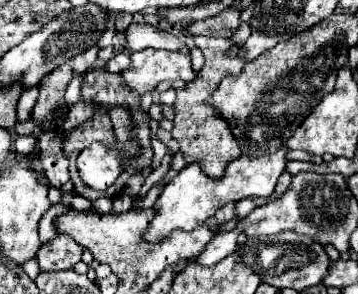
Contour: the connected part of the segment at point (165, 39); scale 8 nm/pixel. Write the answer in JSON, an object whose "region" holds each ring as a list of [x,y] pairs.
{"region":[[[132,23],[126,31],[126,39],[128,39],[128,51],[140,51],[140,49],[152,47],[152,49],[180,51],[180,53],[190,55],[188,45],[180,37],[166,33],[166,31],[160,31],[152,25],[146,25],[146,23]]]}

